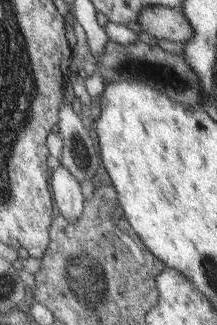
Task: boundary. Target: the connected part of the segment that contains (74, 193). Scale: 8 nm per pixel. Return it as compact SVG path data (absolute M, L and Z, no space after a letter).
M61 164L52 171L53 202L57 204L60 215L72 223L86 211L78 180Z

